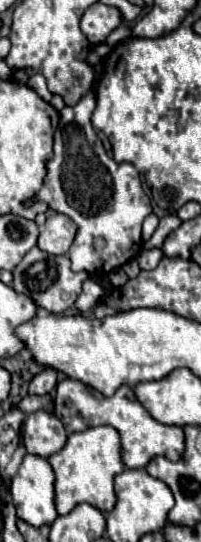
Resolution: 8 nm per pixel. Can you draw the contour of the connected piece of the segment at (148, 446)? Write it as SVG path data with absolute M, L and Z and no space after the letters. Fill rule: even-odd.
M67 378L57 384L57 396L55 396L55 416L65 424L65 430L69 434L83 432L91 426L113 426L121 434L123 444L123 464L125 468L143 468L147 462L155 456L165 456L169 460L179 460L185 444L183 444L183 428L181 426L167 426L147 412L147 408L137 400L135 390L131 386L121 386L111 398L97 394L87 384Z

